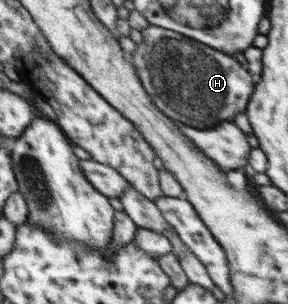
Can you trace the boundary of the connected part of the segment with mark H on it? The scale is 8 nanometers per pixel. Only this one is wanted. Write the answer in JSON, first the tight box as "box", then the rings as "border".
{"box":[132,24,257,131],"border":[[[152,24],[141,34],[142,42],[132,53],[137,77],[152,104],[170,120],[208,131],[224,121],[233,122],[238,113],[245,112],[257,77],[252,76],[234,57]]]}

